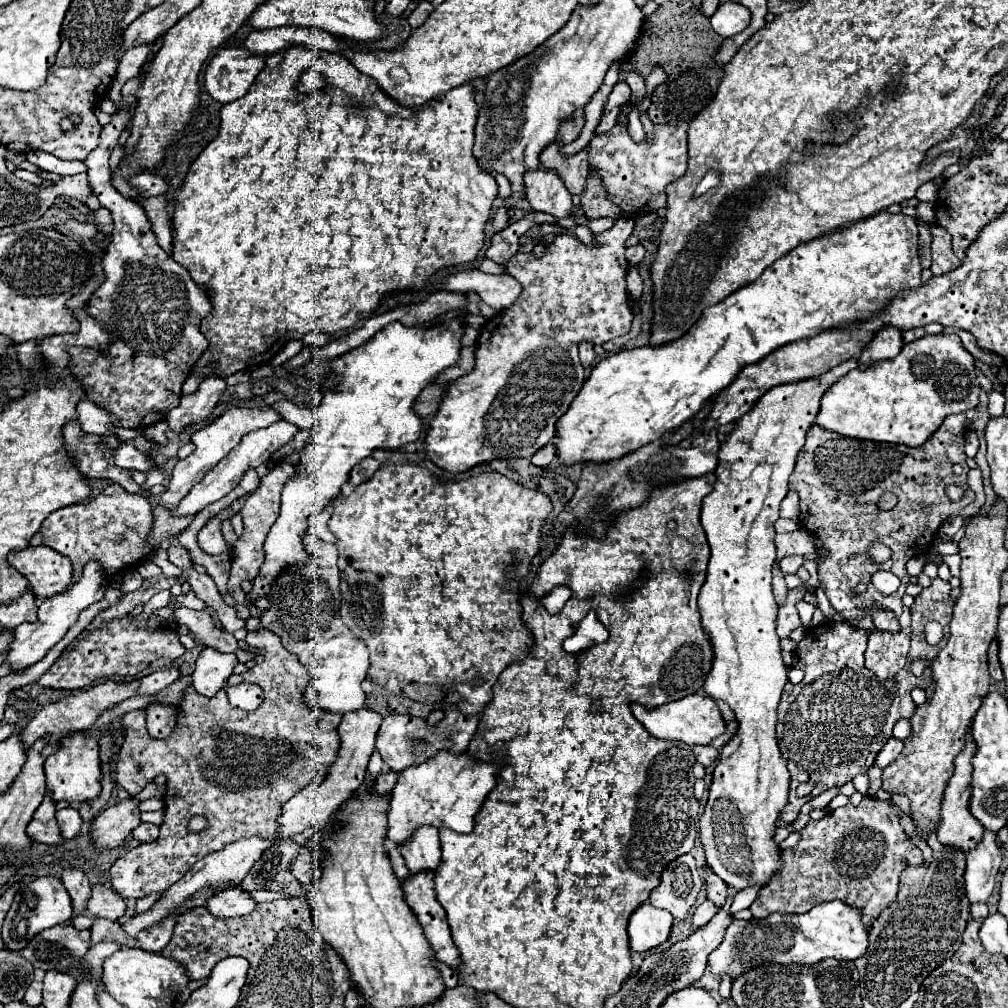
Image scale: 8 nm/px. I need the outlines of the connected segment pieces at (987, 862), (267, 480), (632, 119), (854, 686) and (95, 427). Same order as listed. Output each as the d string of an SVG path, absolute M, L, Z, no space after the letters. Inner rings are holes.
M986 831L982 843L968 853L964 871L964 891L970 905L986 903L994 889L994 877L1000 871L1002 853L996 843L996 835Z
M278 463L272 471L268 471L262 477L262 483L258 489L246 493L244 505L240 509L240 515L244 519L244 533L238 537L236 545L234 545L234 559L232 559L232 571L230 571L230 579L228 579L228 593L234 593L236 589L240 589L242 581L254 581L256 575L260 573L260 567L264 563L264 539L270 531L270 527L274 525L274 521L278 519L278 507L280 507L280 491L284 487L284 483L288 479L292 479L296 475L296 467L290 463Z
M633 107L628 115L628 131L632 139L639 143L645 137L643 125L639 119L640 111L638 107Z
M936 577L932 579L930 587L924 587L922 593L916 595L912 603L912 637L907 664L894 679L876 679L876 675L866 669L866 631L854 629L846 621L810 627L806 631L806 637L798 643L798 661L794 665L796 669L804 671L804 679L798 685L790 681L786 683L776 725L778 745L792 777L790 799L780 815L784 823L792 823L798 817L802 805L812 797L820 795L826 789L842 787L858 773L866 773L882 745L892 737L892 727L900 719L912 717L916 705L910 697L910 691L914 687L926 689L932 683L932 671L926 667L922 677L914 677L910 673L910 665L916 659L934 659L948 641L948 623L952 619L954 607L954 601L948 593L950 585ZM930 619L938 621L944 627L944 637L938 645L930 645L924 639L924 625ZM804 781L812 781L814 789L810 795L798 797L796 787Z
M80 399L76 411L78 411L78 421L86 433L114 435L108 411L102 411L102 407L96 407L96 403L92 403L90 399Z

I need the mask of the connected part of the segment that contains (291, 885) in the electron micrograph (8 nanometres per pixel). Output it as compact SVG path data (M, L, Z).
M278 839L264 855L254 863L242 887L246 891L258 889L272 889L286 895L298 895L302 885L294 879L290 865L300 855L300 845L292 839Z

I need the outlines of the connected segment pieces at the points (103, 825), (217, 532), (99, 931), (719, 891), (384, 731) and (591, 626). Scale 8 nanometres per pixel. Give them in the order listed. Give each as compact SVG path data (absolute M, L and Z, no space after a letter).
M126 797L104 809L92 823L92 837L100 849L112 849L122 845L122 841L140 825L140 801L136 797Z
M234 501L230 509L224 509L218 517L212 517L212 519L200 529L200 533L198 533L198 545L200 545L200 549L202 549L204 553L208 553L208 555L228 553L229 546L221 532L222 519L228 519L232 513L236 513L236 511L240 509L240 505L242 505L240 501L238 501L238 503Z
M94 919L92 927L90 927L90 943L100 943L100 941L116 941L128 947L138 947L136 939L130 939L122 933L120 925L116 921L108 921L108 919Z
M710 867L704 869L704 881L706 881L706 899L710 899L712 903L718 905L718 909L722 909L722 905L726 903L728 885Z
M446 707L444 719L428 727L424 719L420 717L410 717L410 715L388 715L382 721L382 727L378 731L378 741L376 749L382 755L382 761L392 769L392 771L404 771L412 763L422 763L430 759L436 751L440 749L450 749L450 751L466 751L468 743L472 741L476 727L480 723L478 715L464 715L458 707Z
M588 611L588 615L578 623L576 633L564 641L564 651L566 653L578 653L588 649L594 643L604 643L608 639L608 631L604 625L598 621L594 611Z

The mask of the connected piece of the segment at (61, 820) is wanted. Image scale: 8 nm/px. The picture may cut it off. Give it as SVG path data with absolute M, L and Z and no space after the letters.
M66 807L66 809L56 811L56 819L58 819L58 827L62 831L62 837L72 839L78 835L78 831L82 827L82 817L76 807Z

